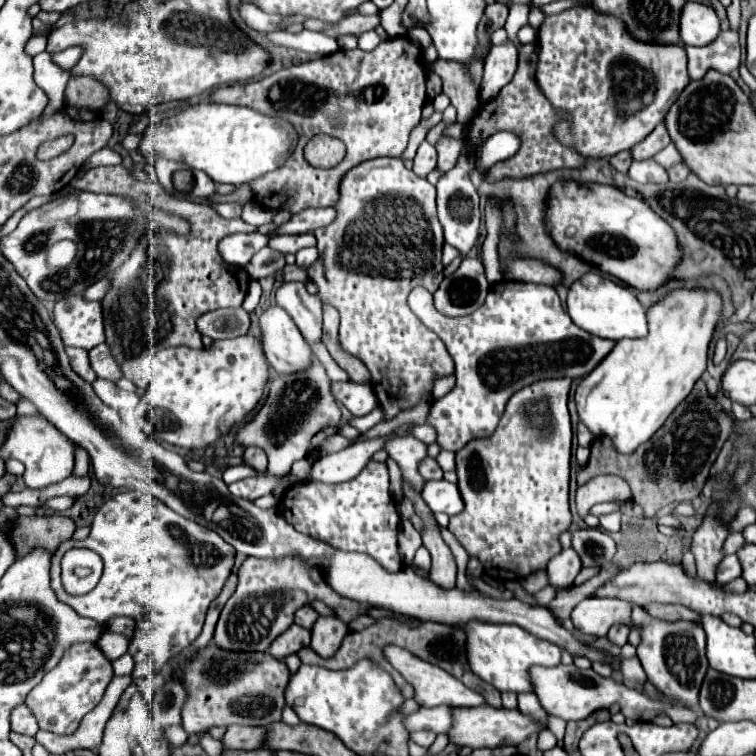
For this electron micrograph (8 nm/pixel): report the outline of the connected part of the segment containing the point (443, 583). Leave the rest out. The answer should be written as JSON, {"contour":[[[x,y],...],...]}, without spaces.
{"contour":[[[404,483],[404,493],[416,503],[418,515],[422,517],[422,521],[424,521],[424,525],[426,525],[426,531],[422,533],[422,541],[424,541],[424,547],[426,547],[426,549],[430,551],[430,555],[432,555],[430,581],[436,583],[438,587],[454,589],[454,587],[456,587],[456,563],[454,563],[454,557],[452,557],[450,549],[446,547],[446,543],[444,543],[442,537],[440,537],[438,525],[434,523],[428,505],[424,505],[422,497],[420,497],[418,493],[414,493],[414,491],[408,487],[408,483]]]}

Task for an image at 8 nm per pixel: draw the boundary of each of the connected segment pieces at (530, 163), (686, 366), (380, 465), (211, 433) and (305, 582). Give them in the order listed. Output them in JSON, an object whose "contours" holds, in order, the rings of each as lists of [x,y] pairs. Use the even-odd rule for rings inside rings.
{"contours":[[[[524,45],[520,49],[520,53],[518,53],[518,71],[516,71],[514,79],[500,91],[502,97],[498,95],[492,103],[488,103],[486,107],[482,107],[478,111],[476,123],[472,123],[466,131],[466,135],[468,135],[468,139],[474,147],[478,147],[488,135],[492,135],[496,131],[512,131],[520,137],[520,149],[516,151],[516,155],[512,155],[512,159],[508,159],[504,163],[496,163],[488,171],[490,181],[502,179],[502,177],[528,177],[528,175],[546,173],[546,171],[552,171],[552,169],[584,165],[584,157],[580,153],[564,147],[552,135],[554,123],[558,119],[568,119],[568,115],[564,115],[562,111],[552,109],[548,99],[544,99],[540,95],[540,89],[536,89],[536,79],[534,79],[536,55],[538,55],[536,45]]],[[[674,289],[664,299],[646,309],[650,333],[642,339],[620,339],[600,365],[582,379],[576,389],[576,407],[580,421],[594,435],[608,435],[620,453],[632,453],[654,431],[658,431],[670,413],[688,397],[694,383],[706,371],[708,345],[722,317],[722,297],[714,289]]],[[[370,461],[358,477],[344,483],[296,483],[284,493],[278,509],[296,531],[312,539],[324,541],[340,551],[374,555],[374,559],[390,573],[402,569],[398,553],[400,517],[388,493],[388,467],[384,461]]],[[[252,335],[220,339],[202,349],[192,349],[186,345],[146,349],[138,357],[130,359],[130,371],[126,371],[126,367],[122,369],[123,376],[133,383],[150,381],[150,385],[136,386],[134,391],[130,391],[140,397],[136,407],[114,409],[126,431],[153,437],[156,433],[154,425],[168,425],[156,433],[156,439],[160,443],[170,443],[190,451],[208,447],[220,437],[234,433],[262,399],[270,375],[262,341]],[[146,415],[150,415],[150,420]]],[[[286,555],[284,559],[248,557],[238,569],[238,587],[220,613],[214,643],[232,651],[266,651],[270,643],[294,623],[294,613],[314,599],[320,599],[334,609],[346,625],[356,617],[366,615],[372,607],[368,603],[344,599],[332,591],[332,587],[324,583],[324,573],[296,555]]]]}

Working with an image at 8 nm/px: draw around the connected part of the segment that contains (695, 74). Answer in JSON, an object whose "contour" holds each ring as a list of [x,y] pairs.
{"contour":[[[728,29],[704,47],[686,47],[688,53],[688,73],[690,79],[702,79],[710,69],[720,73],[730,73],[740,65],[740,45],[738,31]]]}

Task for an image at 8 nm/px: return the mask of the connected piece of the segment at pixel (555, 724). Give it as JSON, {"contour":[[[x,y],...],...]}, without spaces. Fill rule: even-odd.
{"contour":[[[548,717],[548,729],[556,735],[558,745],[562,745],[562,737],[564,737],[564,729],[566,729],[566,721],[556,719],[556,717]]]}

